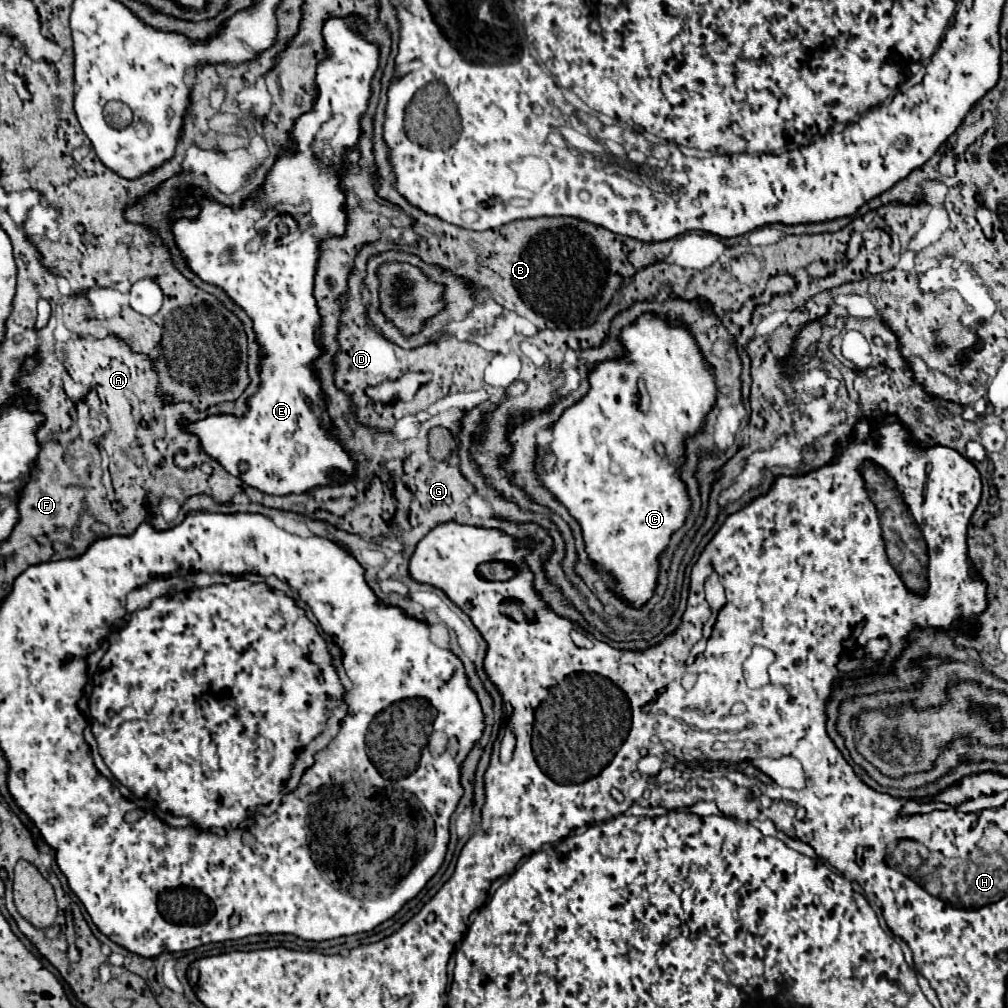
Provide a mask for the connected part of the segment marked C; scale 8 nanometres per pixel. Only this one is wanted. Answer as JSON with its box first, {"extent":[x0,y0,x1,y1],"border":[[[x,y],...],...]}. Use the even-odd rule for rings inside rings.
{"extent":[538,313,718,609],"border":[[[642,313],[634,323],[622,327],[618,339],[624,347],[624,357],[596,363],[588,371],[588,393],[564,409],[560,419],[550,427],[554,439],[550,443],[554,463],[550,467],[538,467],[538,481],[580,523],[588,559],[596,565],[598,571],[614,575],[614,589],[620,591],[616,595],[620,595],[626,605],[640,609],[652,599],[656,591],[660,553],[668,547],[672,533],[684,525],[692,507],[688,487],[678,473],[680,465],[684,463],[684,441],[704,429],[718,390],[714,383],[714,367],[706,363],[696,339],[686,325],[672,325],[670,321],[652,313]],[[640,369],[648,371],[644,373],[644,379],[652,399],[650,413],[642,413],[638,409]],[[656,441],[664,445],[664,455],[654,451]]]}

